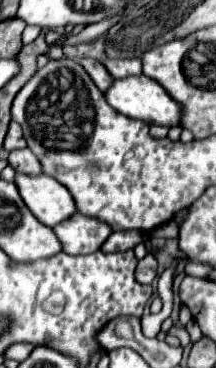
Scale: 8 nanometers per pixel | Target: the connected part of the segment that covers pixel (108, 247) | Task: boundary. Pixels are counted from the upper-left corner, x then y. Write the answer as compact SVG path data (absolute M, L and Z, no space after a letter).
M129 230L129 232L113 232L105 244L103 244L103 252L125 252L125 250L133 250L139 242L143 242L145 236L137 230Z

